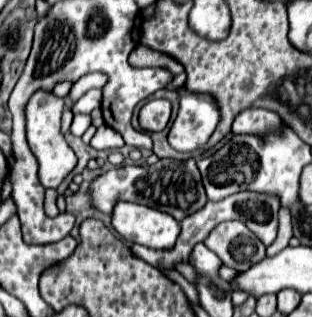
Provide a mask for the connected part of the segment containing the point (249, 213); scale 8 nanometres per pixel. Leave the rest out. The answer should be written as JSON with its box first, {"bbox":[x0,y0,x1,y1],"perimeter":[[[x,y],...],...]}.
{"bbox":[132,191,280,269],"perimeter":[[[240,191],[234,193],[226,199],[220,201],[206,201],[206,205],[196,211],[196,215],[188,215],[184,221],[180,221],[180,237],[176,241],[176,245],[172,249],[148,249],[148,247],[136,247],[132,245],[132,251],[144,259],[146,263],[150,263],[152,267],[158,269],[172,269],[174,263],[178,261],[188,261],[188,255],[192,251],[192,247],[200,241],[204,241],[208,237],[208,233],[222,221],[230,221],[230,219],[238,219],[242,221],[266,247],[274,243],[276,239],[276,231],[278,231],[278,209],[280,209],[280,199],[276,195],[266,195],[266,193],[252,193],[252,191]]]}

